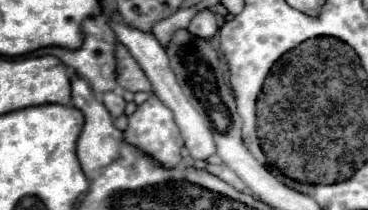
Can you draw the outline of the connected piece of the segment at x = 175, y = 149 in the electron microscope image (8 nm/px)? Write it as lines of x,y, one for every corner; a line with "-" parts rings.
151,95
143,105
137,107
137,111
129,117
129,127
125,129
125,139
139,147
143,153
151,155
157,159
163,167
175,167
181,161
181,149
183,149
183,139
179,135
179,127
173,119
173,113
169,107
165,107
157,95

